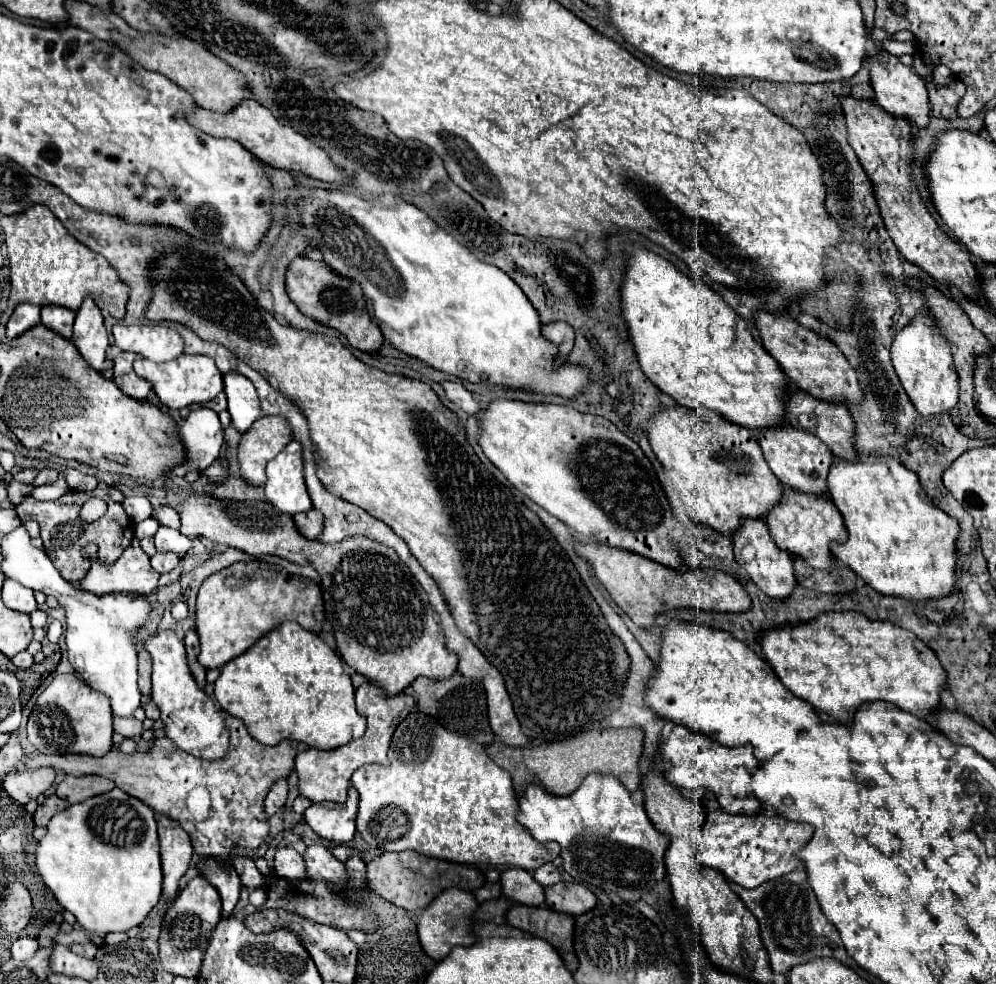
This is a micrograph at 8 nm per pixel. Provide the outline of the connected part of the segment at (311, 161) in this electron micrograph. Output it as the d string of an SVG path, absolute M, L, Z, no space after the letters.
M244 99L240 105L236 105L228 113L208 111L208 109L202 109L202 107L196 105L192 111L186 113L186 121L190 125L210 133L210 135L230 137L230 139L238 141L254 157L258 157L262 163L268 163L272 167L302 171L310 177L314 177L314 179L322 179L322 181L330 181L330 183L344 183L346 181L346 175L342 173L342 169L338 169L330 161L330 157L322 149L318 149L318 145L306 141L306 137L302 137L294 129L290 129L286 125L280 125L278 119L264 105L260 105L256 99Z

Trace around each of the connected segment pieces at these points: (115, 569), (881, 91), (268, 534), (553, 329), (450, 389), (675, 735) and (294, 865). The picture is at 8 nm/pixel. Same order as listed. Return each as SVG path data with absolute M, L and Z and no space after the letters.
M134 539L116 563L102 565L94 561L90 573L86 573L80 587L96 595L152 595L158 589L158 577L160 575L150 567L148 555L140 549L138 539Z
M890 53L870 55L866 57L866 65L870 71L870 83L878 105L888 113L912 117L912 123L916 127L926 127L930 117L930 101L926 93L926 83L914 73L914 69L910 65L904 65L896 55L890 55Z
M190 493L180 503L180 531L188 537L206 537L220 545L236 547L248 555L278 555L298 565L314 565L322 577L322 595L324 595L324 613L326 621L334 627L334 637L338 651L348 667L364 675L370 683L382 687L388 697L402 693L416 677L430 677L434 681L448 679L456 671L458 659L446 649L444 633L440 627L438 615L428 603L428 595L418 585L414 575L402 565L394 549L378 545L366 537L348 537L340 543L324 545L318 541L304 539L290 515L278 515L266 501L222 501L208 493Z
M550 323L542 325L542 335L558 347L558 357L566 357L574 345L574 329L566 323Z
M440 381L446 397L456 403L460 409L464 409L468 415L476 415L480 411L480 403L474 399L474 395L462 387L458 381Z
M676 725L660 743L660 755L660 761L668 767L664 769L664 777L674 787L688 787L698 793L710 789L720 807L730 815L754 815L760 809L760 801L750 787L750 773L758 767L758 759L752 755L750 745L724 747L702 733L690 733L686 727Z
M282 847L276 851L274 869L278 877L286 879L306 879L306 867L302 855L292 847Z

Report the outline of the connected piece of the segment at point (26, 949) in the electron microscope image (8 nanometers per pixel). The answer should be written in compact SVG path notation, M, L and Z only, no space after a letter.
M18 937L12 943L12 957L18 961L26 961L30 959L38 949L38 941L34 937Z

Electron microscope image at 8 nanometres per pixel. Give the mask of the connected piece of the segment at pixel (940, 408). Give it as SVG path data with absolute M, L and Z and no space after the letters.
M918 313L914 321L896 335L890 351L896 375L920 415L930 417L948 413L958 405L958 373L952 363L950 345L934 327L930 313Z

